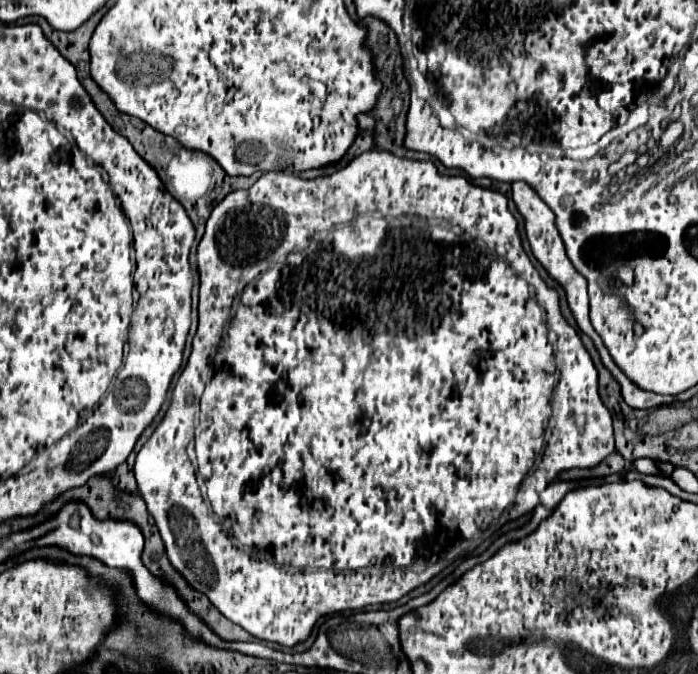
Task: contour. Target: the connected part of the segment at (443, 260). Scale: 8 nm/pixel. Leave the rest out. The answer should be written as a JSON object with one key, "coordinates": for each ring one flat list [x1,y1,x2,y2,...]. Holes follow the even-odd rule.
{"coordinates":[[369,150,357,158,353,158,345,168,329,174,329,176,319,176,313,180,303,180,295,174,287,174,287,172,267,172,263,174,251,188,247,190,235,190,231,194,227,194,223,198,223,202,219,202,215,206,215,210,211,212,209,220,207,220,207,228,205,234,199,242,197,248,197,268,199,268,199,328,197,334,193,338,192,351,188,362,183,369,173,395,169,408,166,411,165,418,161,420,161,424,155,428,155,432,151,434,151,438,145,442,145,446,139,450,137,454,137,462,135,462,135,478,137,478,137,488,141,498,147,504,149,514,155,518,155,524,161,532,161,538,165,542,167,548,167,556,171,560,171,564,193,584,193,588,197,588,199,592,203,592,217,610,221,610,221,614,225,618,229,618,233,624,249,630,255,638,259,640,269,640,269,642,277,642,281,646,295,646,297,642,305,640,311,634,311,628,315,624,315,618,321,618,325,614,331,612,339,612,339,610,357,610,363,606,371,606,371,604,383,604,383,602,395,602,401,596,405,596,407,592,411,592,413,588,425,584,429,578,433,578,435,574,441,572,441,566,437,562,427,564,427,566,413,566,417,556,417,540,419,546,427,546,427,552,421,550,421,556,425,556,427,560,431,560,431,552,433,552,433,528,447,528,451,530,449,534,457,534,463,532,465,538,467,534,475,534,479,530,483,530,485,524,489,524,489,520,502,513,502,523,516,519,532,512,533,506,536,506,539,500,539,493,543,491,543,486,547,486,547,482,555,480,557,472,561,470,569,470,569,468,593,468,597,466,603,458,607,458,609,454,615,452,615,442,613,442,613,428,611,428,611,414,609,410,603,406,599,392,597,392,597,370,593,366,593,360,589,356,589,352,585,350,579,334,575,332,575,328,571,328,565,318,561,316,559,310,559,300,557,300,557,292,551,290,539,276,539,272,533,268,533,264,529,262,519,234,517,234,517,220,513,218,513,214,507,210,507,198,499,192,475,186,471,182,467,182,461,176,441,176,435,168,433,162,417,162,417,160,403,160,403,158,395,158,393,154,387,154,383,150],[387,226,395,226,395,242,399,244,399,226,403,226,403,256,399,254,399,258,383,258,383,240,387,240],[335,242,349,242,355,244,361,252,345,252,341,250],[239,298,239,306,235,310,235,314,231,316,231,306,233,300],[549,332,555,334,555,346,549,342],[199,413,199,426,195,428,195,452,197,452,197,468,201,472,201,476,205,478,207,484,207,498,209,502,203,498,197,478,195,478,195,468,187,456,187,444,193,438,194,418],[209,506,215,510,215,514,219,514,219,520,213,520,209,516],[223,522,233,522,233,530,223,530]]}

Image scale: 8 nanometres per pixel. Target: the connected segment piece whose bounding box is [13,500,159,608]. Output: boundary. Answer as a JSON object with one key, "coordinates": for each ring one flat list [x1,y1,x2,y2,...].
{"coordinates":[[71,500,71,502,63,504,63,508,61,508,55,516,47,518,45,522,37,524,37,526,33,526,33,528,23,530,23,534,15,536,13,540,21,542,19,546,21,546,21,550,23,550,23,548,29,546,27,542,31,542,31,540,35,540,35,538,39,538,39,540,47,538,47,546,65,546,65,548,69,548,73,554,87,554,87,556,93,556,93,558,101,560,101,562,107,564,107,566,117,566,117,568,127,568,127,570,131,570,131,576,133,576,133,582,135,582,137,592,141,592,141,594,143,594,143,602,153,608,155,598,157,598,157,592,159,592,159,586,157,586,159,582,157,582,157,578,145,568,145,564,141,562,141,554,143,554,143,544,145,544,145,540,143,540,141,528,139,528,135,522,131,522,131,520,113,520,113,518,97,520,97,518,91,514,91,510,83,504,83,500]]}

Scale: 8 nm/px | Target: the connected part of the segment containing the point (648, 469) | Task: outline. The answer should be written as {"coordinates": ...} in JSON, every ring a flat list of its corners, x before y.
{"coordinates":[[651,458,637,459,634,461,634,468,638,472,645,472,645,474,659,474,655,462]]}

